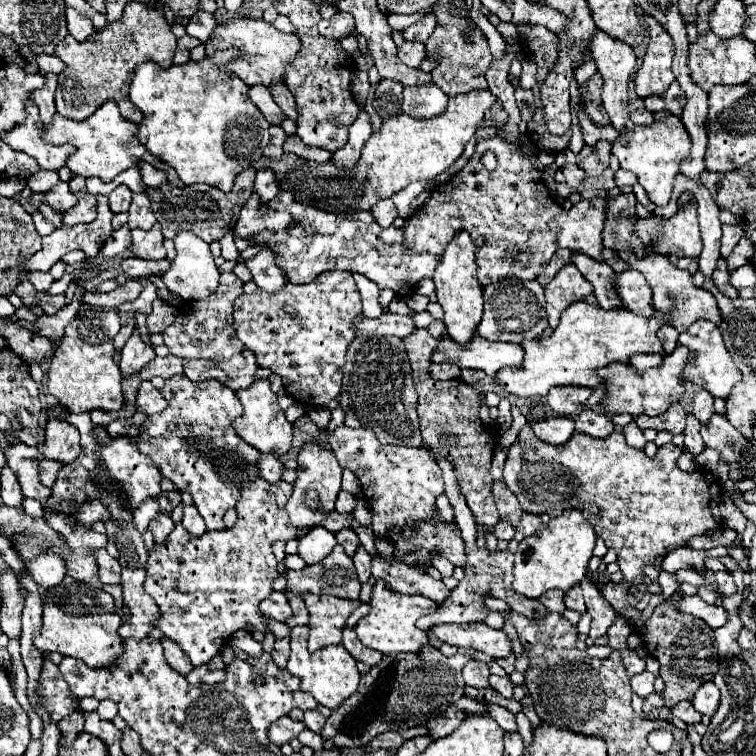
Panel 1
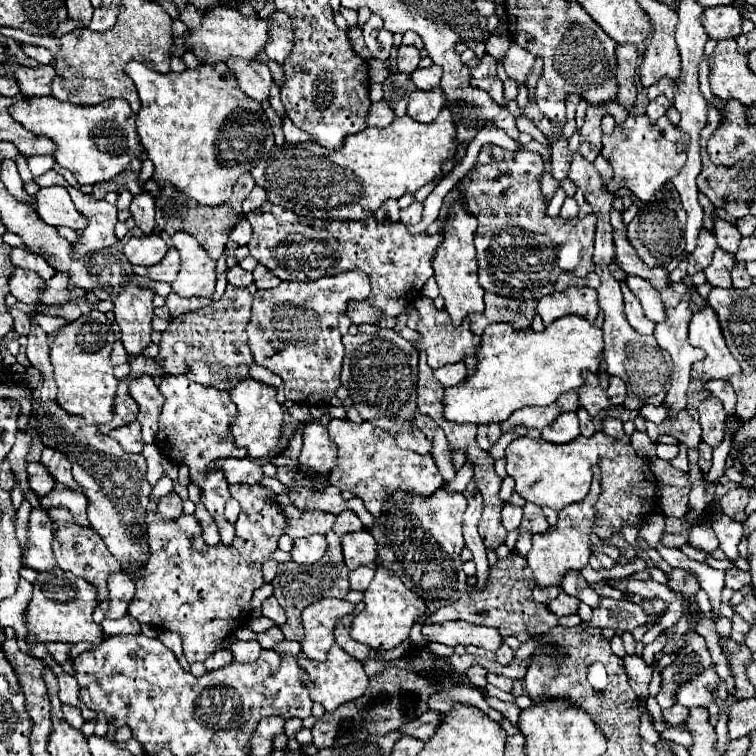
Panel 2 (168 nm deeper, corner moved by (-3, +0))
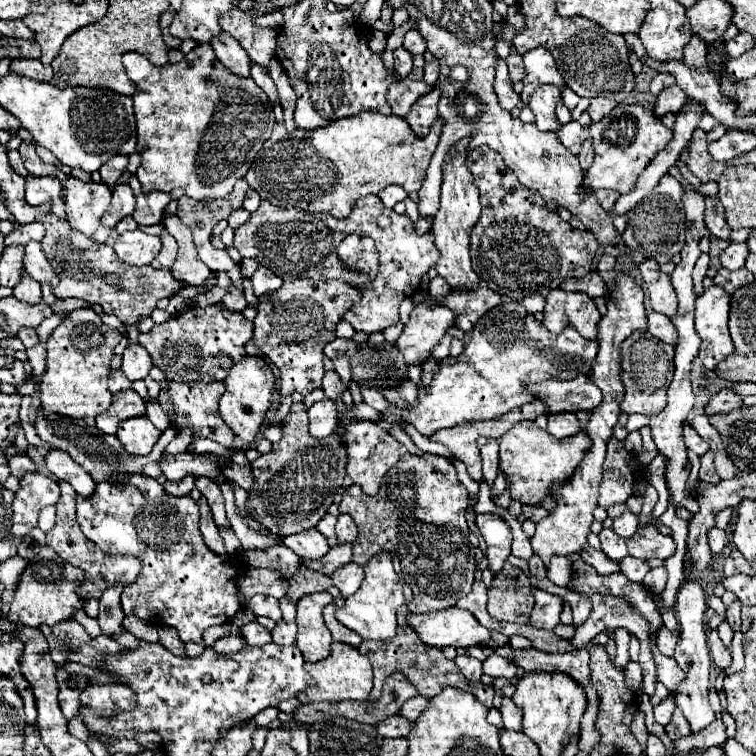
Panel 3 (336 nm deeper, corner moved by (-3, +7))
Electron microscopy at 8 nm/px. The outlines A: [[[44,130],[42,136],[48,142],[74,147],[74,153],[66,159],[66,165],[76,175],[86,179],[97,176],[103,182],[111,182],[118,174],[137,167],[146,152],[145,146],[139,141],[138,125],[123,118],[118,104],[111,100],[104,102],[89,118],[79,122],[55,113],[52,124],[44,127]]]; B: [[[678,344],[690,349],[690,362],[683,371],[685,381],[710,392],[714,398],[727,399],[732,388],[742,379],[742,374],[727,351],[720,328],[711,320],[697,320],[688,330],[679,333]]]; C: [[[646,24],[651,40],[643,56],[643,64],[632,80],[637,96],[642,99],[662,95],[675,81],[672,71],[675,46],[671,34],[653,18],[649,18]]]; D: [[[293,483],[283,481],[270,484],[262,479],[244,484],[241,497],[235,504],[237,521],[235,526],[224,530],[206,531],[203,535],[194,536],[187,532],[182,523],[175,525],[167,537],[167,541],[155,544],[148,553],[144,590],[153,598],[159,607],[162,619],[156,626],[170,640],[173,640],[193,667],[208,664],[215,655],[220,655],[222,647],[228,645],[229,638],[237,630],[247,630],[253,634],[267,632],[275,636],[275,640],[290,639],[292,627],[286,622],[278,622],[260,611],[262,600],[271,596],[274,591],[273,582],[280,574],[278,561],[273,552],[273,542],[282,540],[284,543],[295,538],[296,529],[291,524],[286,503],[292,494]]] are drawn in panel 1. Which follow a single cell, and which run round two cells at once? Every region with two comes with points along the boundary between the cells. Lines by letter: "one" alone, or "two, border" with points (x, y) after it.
A: one
B: one
C: one
D: one

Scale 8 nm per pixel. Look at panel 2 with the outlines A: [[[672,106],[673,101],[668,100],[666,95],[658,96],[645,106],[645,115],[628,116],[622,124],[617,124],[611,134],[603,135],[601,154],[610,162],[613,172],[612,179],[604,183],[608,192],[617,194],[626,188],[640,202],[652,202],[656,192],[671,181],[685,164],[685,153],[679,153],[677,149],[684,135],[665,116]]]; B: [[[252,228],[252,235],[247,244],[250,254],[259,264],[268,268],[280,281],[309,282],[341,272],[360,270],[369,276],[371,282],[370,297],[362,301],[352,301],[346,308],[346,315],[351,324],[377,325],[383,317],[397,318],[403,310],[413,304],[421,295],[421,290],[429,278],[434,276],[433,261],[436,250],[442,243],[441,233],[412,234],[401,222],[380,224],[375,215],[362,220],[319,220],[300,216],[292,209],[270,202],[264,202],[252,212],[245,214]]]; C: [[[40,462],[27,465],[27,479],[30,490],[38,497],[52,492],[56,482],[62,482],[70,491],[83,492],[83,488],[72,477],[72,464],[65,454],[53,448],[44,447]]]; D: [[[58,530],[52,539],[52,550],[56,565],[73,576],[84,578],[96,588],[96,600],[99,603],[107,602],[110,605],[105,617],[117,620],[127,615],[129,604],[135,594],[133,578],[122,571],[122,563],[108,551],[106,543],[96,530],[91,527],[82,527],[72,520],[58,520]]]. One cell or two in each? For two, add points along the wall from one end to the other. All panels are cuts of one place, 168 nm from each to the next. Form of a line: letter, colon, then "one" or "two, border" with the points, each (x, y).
A: two, border (644, 115), (654, 123), (664, 116)
B: one
C: two, border (38, 462), (42, 464), (55, 482)
D: two, border (121, 571), (114, 572), (106, 580), (108, 590), (106, 601)

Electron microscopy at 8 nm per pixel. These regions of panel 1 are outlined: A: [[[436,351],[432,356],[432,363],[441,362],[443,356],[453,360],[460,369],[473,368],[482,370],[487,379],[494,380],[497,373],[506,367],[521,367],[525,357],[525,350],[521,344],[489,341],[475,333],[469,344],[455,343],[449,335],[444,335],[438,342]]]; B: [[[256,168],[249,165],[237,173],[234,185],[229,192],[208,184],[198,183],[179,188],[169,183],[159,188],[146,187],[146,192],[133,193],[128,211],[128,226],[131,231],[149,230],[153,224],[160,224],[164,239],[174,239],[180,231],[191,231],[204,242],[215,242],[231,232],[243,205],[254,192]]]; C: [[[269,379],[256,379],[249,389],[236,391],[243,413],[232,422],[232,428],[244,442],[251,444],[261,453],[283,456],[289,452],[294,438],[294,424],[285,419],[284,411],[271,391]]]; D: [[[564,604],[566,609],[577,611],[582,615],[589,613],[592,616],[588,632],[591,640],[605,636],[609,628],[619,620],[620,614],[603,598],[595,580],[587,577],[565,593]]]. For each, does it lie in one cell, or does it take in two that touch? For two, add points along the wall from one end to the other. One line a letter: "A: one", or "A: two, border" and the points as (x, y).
A: one
B: two, border (146, 192), (150, 207), (156, 222)
C: one
D: two, border (580, 583), (583, 598), (586, 612)

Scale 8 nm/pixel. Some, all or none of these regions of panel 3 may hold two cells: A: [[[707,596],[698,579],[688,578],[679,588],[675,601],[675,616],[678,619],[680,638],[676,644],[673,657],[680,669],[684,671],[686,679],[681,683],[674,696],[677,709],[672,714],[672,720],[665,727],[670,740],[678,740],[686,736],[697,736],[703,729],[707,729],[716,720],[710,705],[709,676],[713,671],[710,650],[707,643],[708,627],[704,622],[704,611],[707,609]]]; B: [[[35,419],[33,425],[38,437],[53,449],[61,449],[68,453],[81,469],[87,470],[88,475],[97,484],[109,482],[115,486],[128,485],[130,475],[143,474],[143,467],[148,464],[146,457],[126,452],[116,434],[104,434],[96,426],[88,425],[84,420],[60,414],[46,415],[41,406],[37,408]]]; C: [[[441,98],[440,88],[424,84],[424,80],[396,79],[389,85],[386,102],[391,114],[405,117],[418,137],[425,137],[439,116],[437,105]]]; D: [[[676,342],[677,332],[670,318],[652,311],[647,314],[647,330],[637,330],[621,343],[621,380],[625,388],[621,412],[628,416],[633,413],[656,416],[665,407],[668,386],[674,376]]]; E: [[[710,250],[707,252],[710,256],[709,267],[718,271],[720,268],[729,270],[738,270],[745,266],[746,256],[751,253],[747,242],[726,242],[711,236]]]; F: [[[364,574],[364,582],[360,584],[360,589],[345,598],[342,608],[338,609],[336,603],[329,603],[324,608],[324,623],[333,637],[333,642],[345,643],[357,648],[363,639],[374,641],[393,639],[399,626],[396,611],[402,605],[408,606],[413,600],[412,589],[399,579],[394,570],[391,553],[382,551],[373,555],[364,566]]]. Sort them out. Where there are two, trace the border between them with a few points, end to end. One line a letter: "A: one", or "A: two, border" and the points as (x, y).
A: two, border (677, 707), (688, 724), (688, 732), (690, 734)
B: one
C: two, border (435, 86), (419, 96), (411, 104), (405, 116)
D: two, border (646, 332), (660, 339), (674, 346)
E: two, border (729, 242), (718, 258), (723, 267)
F: two, border (337, 608), (334, 616), (362, 639)

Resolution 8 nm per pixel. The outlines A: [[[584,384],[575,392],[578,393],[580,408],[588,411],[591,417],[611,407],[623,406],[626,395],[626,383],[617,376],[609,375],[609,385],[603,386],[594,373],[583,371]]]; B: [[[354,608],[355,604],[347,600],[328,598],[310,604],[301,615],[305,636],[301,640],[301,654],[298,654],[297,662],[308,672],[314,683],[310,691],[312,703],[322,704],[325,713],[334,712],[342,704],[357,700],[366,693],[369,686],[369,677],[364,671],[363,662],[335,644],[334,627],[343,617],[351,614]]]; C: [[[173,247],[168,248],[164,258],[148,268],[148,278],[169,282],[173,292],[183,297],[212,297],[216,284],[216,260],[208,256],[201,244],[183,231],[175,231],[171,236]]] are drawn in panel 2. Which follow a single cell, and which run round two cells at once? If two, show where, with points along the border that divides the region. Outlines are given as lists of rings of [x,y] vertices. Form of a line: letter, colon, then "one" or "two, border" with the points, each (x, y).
A: one
B: two, border (334, 642), (327, 651), (325, 660), (315, 661), (301, 653)
C: two, border (173, 247), (178, 253), (179, 267), (175, 278), (170, 282)

